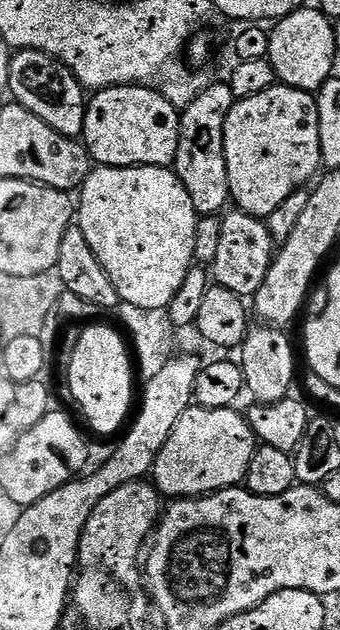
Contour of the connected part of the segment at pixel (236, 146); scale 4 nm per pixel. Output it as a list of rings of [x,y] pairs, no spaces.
[[[279,82],[274,87],[264,90],[264,94],[256,94],[256,98],[237,101],[224,122],[224,154],[228,166],[230,198],[237,211],[247,212],[249,216],[259,218],[270,216],[272,210],[282,205],[284,198],[305,189],[319,175],[322,168],[320,122],[315,93],[289,88],[287,84]]]

